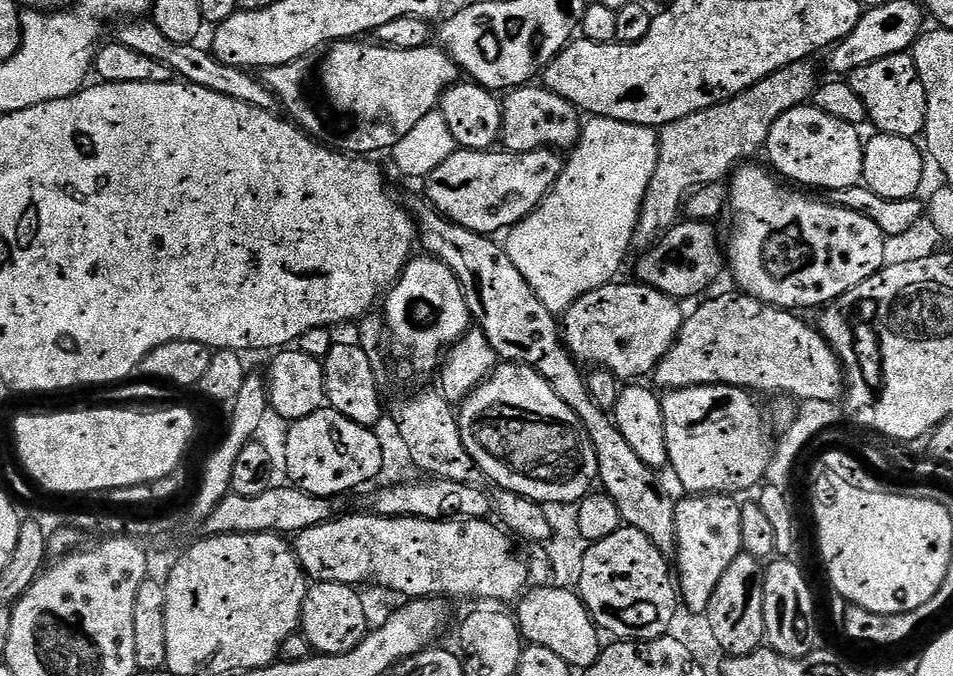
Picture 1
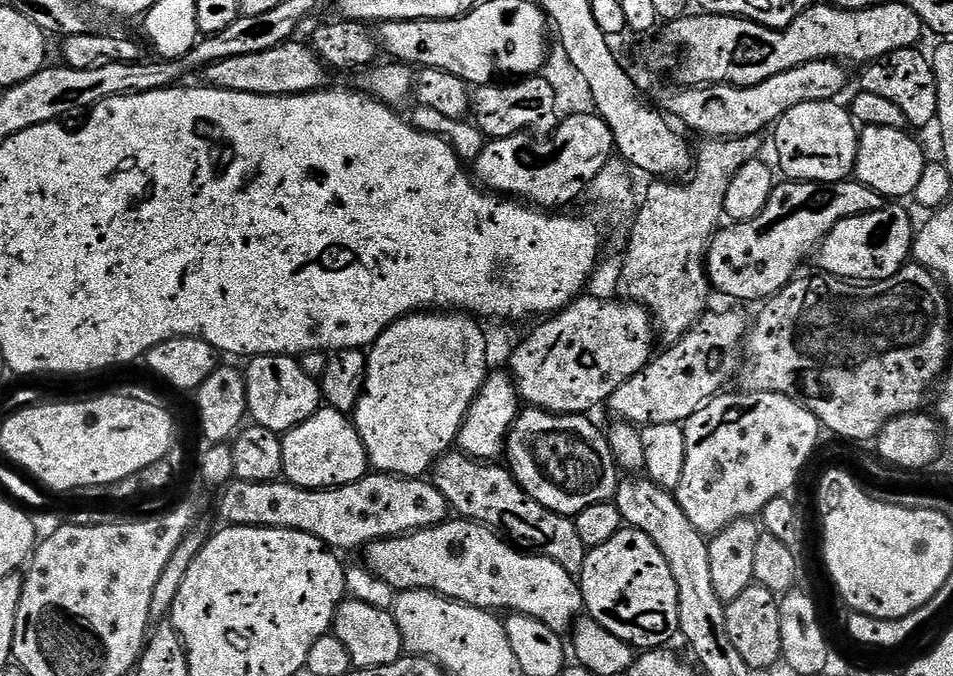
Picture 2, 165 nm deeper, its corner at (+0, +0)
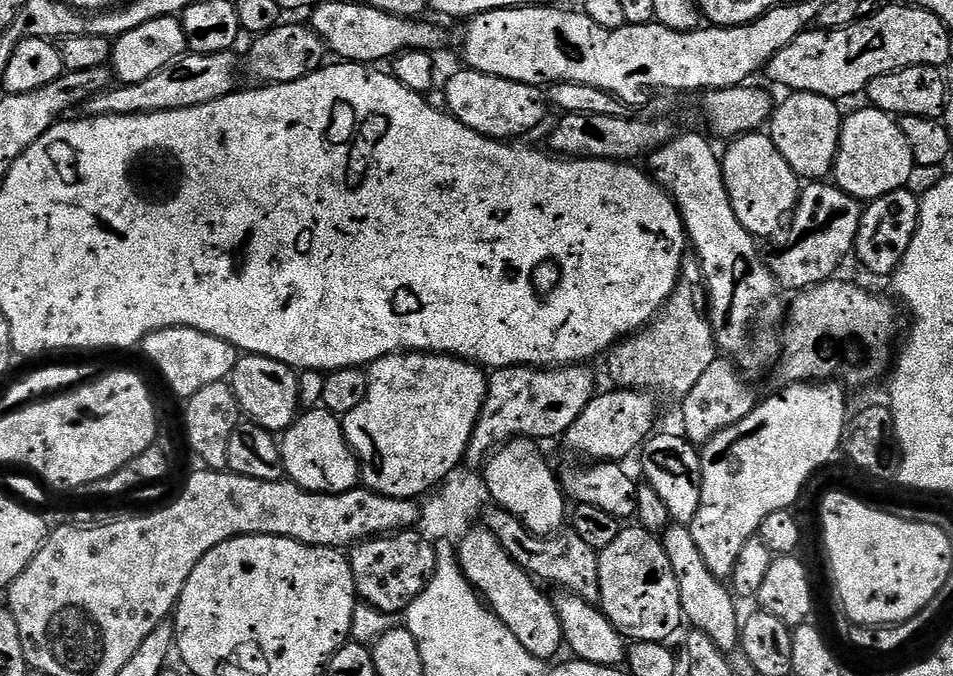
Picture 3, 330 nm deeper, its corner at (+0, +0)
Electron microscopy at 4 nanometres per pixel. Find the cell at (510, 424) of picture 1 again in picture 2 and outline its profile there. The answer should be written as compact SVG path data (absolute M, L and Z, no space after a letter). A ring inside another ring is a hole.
M531 406L525 407L520 415L516 417L514 426L508 432L508 442L506 445L506 464L510 469L513 478L520 484L520 489L526 493L530 498L534 498L534 502L538 502L542 506L546 506L546 510L557 512L563 516L575 517L582 510L586 510L586 506L594 506L603 500L611 501L615 497L616 489L618 487L618 469L614 458L610 454L610 446L608 445L608 437L603 431L600 432L594 425L588 421L589 417L584 414L557 414L554 412L547 412L541 408L534 408Z

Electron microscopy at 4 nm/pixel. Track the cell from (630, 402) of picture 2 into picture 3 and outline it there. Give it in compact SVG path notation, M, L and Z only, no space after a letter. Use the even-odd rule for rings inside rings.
M611 390L593 395L592 401L574 418L574 426L565 432L562 440L568 443L572 452L589 456L592 462L624 462L628 455L635 453L649 436L653 435L652 423L656 420L653 397L647 392Z

